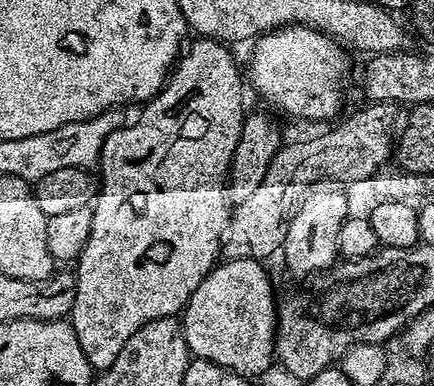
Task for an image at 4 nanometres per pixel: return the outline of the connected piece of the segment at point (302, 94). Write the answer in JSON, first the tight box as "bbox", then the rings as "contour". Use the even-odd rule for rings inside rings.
{"bbox":[248,27,350,120],"contour":[[[278,27],[275,31],[268,31],[265,35],[258,36],[253,40],[252,48],[254,52],[250,55],[250,75],[248,71],[248,83],[254,86],[254,91],[266,103],[271,103],[275,107],[275,112],[283,111],[286,115],[291,115],[294,119],[330,119],[333,120],[338,110],[342,107],[342,98],[346,95],[346,78],[350,75],[350,59],[347,48],[343,46],[339,40],[335,39],[333,35],[319,31],[317,27]]]}

